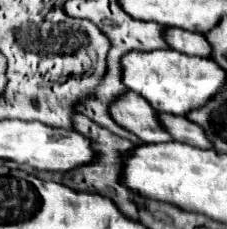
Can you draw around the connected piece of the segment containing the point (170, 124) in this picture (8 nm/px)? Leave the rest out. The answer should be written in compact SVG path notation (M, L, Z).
M159 113L159 121L163 121L163 129L167 129L167 133L171 133L173 141L181 141L199 149L211 149L209 139L205 137L203 129L191 121L187 121L185 117L179 115L169 115L169 113Z

